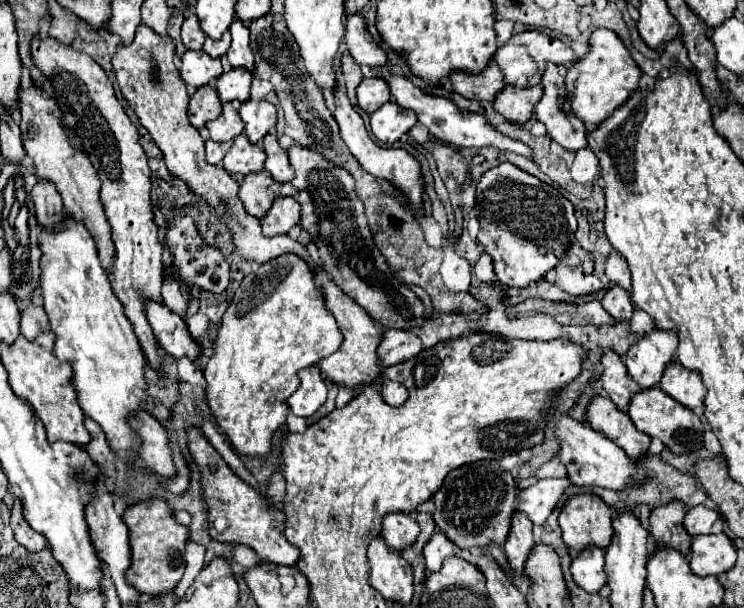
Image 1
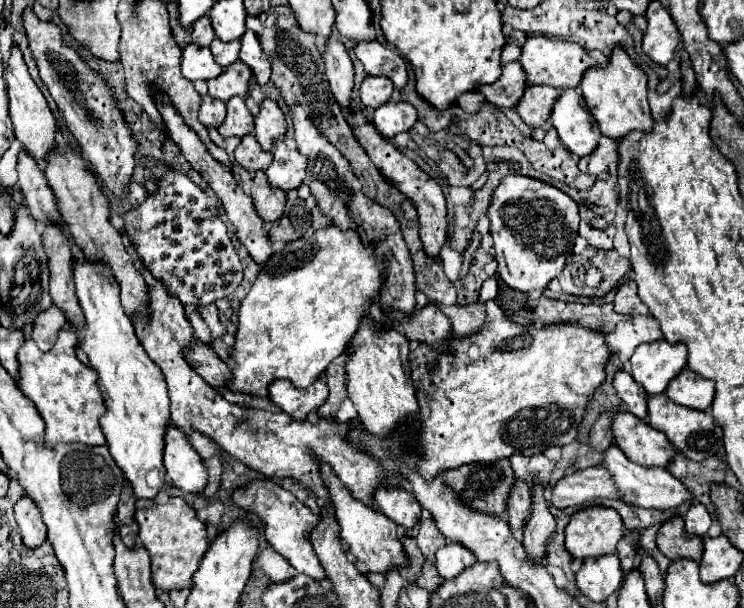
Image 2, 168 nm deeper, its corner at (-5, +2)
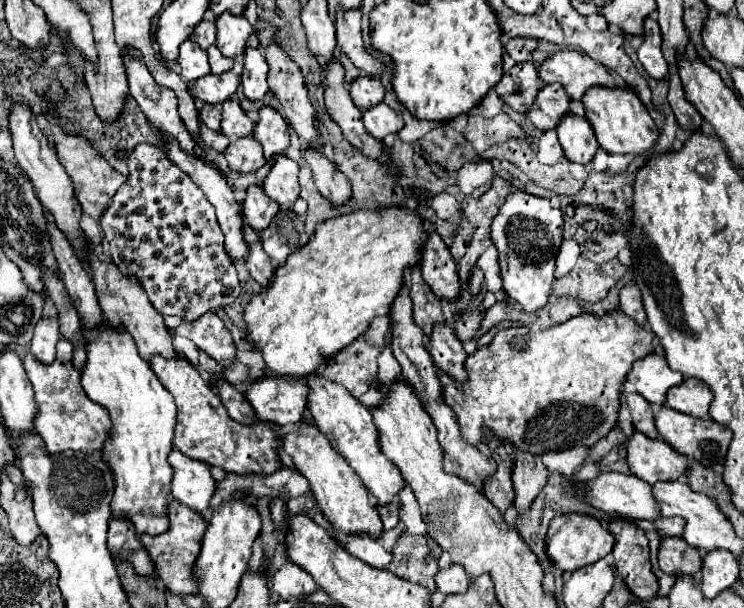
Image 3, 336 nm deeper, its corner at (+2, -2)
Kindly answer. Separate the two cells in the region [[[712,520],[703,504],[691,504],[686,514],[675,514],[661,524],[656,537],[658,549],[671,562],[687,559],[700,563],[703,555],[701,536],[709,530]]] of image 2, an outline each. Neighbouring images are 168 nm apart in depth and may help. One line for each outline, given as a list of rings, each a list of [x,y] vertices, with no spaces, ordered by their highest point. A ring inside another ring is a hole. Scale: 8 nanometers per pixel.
[[[700,503],[691,504],[683,515],[686,532],[696,536],[704,535],[709,530],[712,520],[707,508]]]
[[[677,514],[661,524],[656,542],[658,549],[671,562],[687,559],[700,563],[703,555],[703,538],[688,534],[683,523],[683,516]]]

